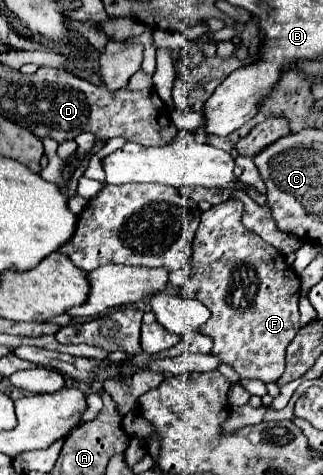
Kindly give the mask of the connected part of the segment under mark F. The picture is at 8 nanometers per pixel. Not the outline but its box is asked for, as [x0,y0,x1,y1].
[183,199,301,383]

